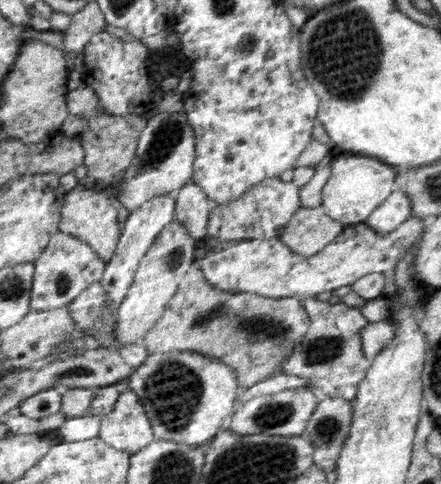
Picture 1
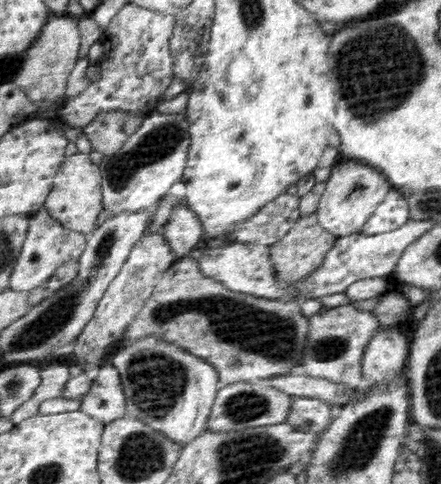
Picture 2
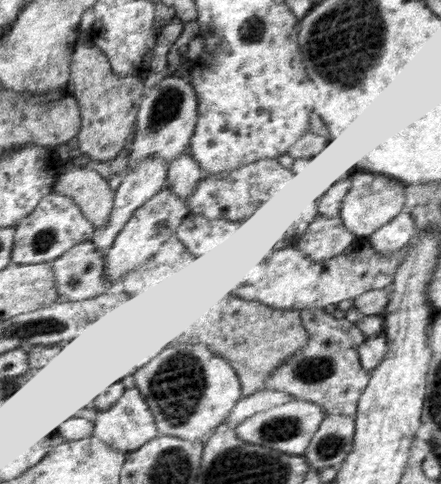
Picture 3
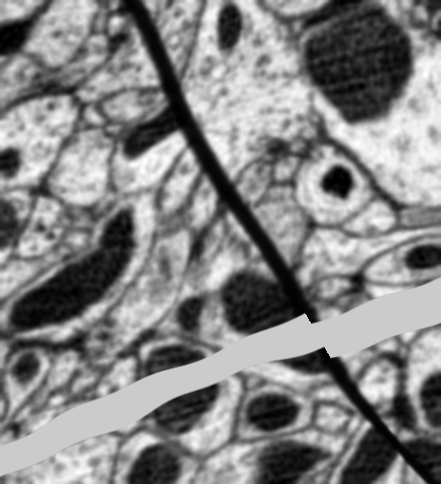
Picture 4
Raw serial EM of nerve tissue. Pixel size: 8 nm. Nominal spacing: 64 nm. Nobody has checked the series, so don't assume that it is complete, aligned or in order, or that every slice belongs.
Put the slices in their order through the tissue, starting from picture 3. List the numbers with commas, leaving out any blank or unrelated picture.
3, 1, 2, 4

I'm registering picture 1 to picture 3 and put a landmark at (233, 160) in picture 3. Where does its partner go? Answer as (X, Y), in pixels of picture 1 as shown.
(238, 177)

